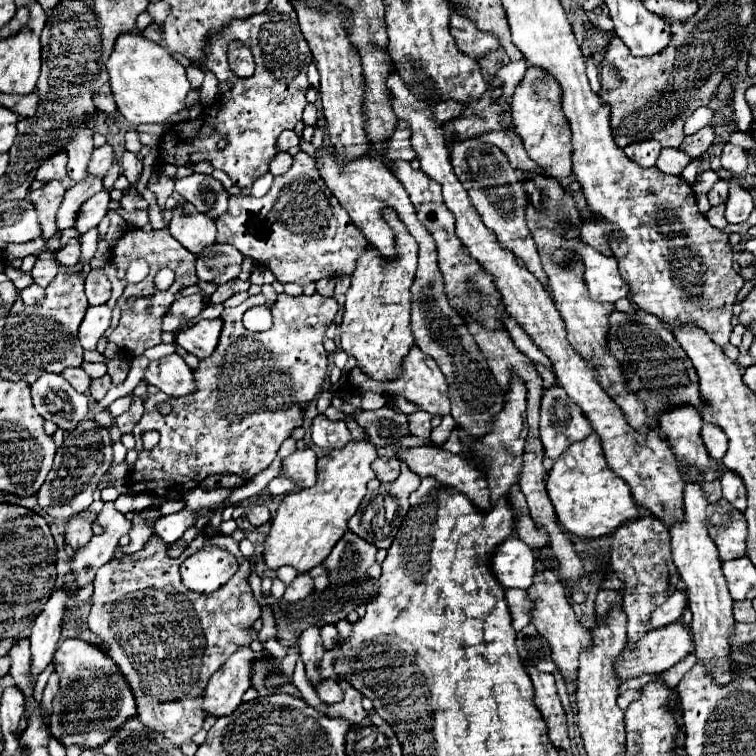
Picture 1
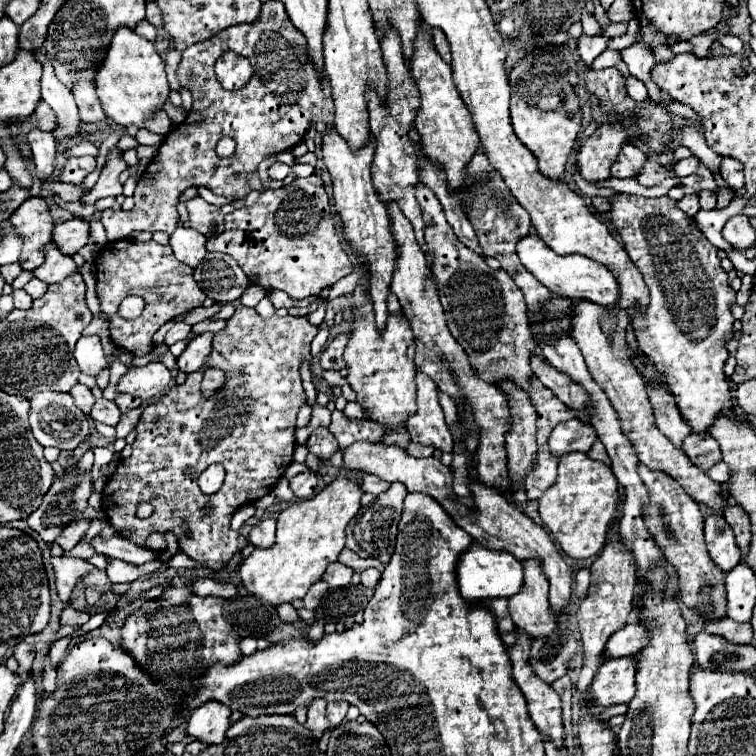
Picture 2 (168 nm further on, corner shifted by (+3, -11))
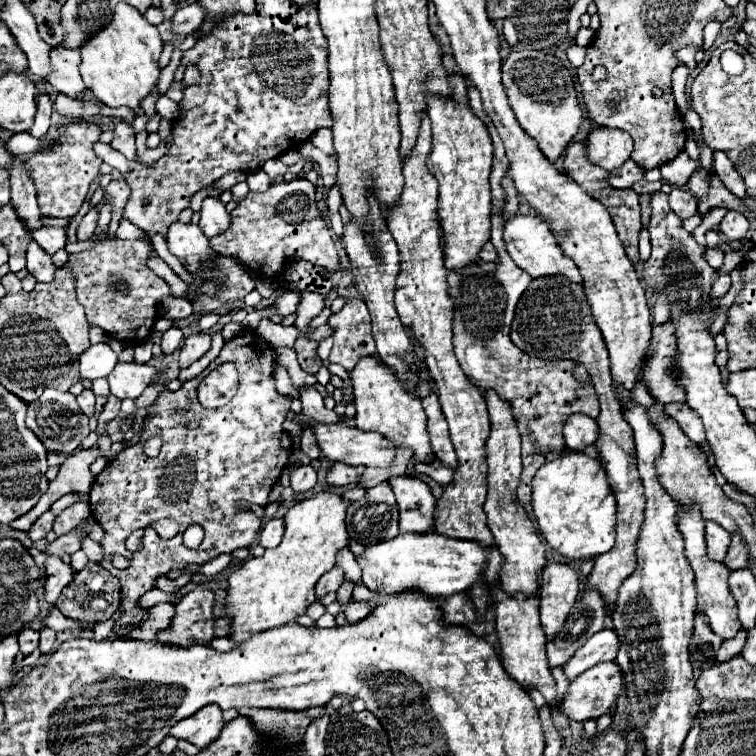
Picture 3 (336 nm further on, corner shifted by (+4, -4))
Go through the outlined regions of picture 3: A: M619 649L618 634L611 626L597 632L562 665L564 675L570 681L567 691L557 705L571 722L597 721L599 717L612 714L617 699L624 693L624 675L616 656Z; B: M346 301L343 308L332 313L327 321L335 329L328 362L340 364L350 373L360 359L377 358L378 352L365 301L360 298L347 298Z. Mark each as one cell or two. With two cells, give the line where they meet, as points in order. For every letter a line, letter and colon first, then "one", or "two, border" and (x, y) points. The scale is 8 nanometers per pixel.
A: two, border (615, 661), (606, 660), (597, 663), (570, 681)
B: one

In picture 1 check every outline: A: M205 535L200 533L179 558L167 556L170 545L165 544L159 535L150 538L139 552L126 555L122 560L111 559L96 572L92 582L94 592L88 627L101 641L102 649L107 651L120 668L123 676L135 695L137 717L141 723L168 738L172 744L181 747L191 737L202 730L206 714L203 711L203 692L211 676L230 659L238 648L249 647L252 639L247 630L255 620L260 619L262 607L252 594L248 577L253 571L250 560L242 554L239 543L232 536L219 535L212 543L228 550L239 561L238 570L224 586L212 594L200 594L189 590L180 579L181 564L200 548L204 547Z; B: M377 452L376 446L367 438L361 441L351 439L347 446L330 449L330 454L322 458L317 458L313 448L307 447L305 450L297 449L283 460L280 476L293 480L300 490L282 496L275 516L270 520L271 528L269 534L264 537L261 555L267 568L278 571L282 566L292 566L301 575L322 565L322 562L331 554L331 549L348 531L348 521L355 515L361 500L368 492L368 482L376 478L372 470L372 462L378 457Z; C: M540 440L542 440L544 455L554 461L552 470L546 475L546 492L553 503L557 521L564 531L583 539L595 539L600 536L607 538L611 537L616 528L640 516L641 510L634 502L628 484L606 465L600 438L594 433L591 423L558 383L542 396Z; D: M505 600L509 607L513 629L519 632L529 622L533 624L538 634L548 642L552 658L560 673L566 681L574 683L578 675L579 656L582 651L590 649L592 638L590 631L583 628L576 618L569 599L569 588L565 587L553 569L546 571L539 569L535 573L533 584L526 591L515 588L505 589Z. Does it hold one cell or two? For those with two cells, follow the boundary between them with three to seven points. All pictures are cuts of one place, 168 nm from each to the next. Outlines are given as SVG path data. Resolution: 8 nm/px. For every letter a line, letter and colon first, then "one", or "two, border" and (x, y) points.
A: one
B: two, border (318, 458), (315, 462), (314, 483), (300, 489)
C: two, border (593, 433), (591, 432), (584, 438), (575, 440), (553, 460)
D: two, border (526, 590), (526, 595), (533, 603), (529, 612), (530, 621)

